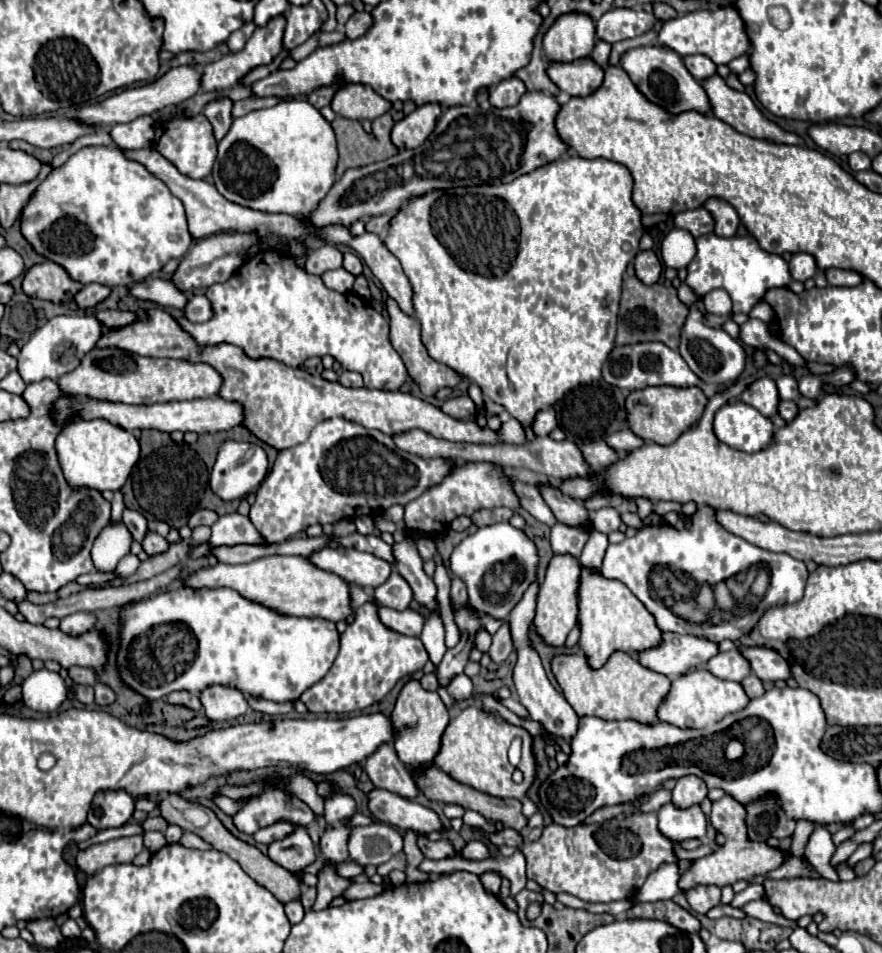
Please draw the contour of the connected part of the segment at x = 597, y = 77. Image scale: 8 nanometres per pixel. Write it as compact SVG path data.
M590 57L576 59L576 63L548 63L548 77L568 95L590 95L602 85L604 71Z

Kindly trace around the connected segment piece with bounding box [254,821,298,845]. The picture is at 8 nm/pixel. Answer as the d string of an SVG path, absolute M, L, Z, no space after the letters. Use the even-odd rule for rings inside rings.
M280 821L280 823L272 823L272 825L268 825L268 827L264 827L264 829L260 829L256 835L254 835L254 839L258 841L258 843L274 843L276 839L284 839L284 835L292 835L292 831L296 831L298 829L298 825L296 823L288 823L288 821Z

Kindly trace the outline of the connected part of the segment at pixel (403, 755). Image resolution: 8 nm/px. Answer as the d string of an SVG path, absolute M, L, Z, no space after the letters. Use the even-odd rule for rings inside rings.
M410 679L396 701L396 707L392 711L392 723L396 729L396 753L398 759L408 767L408 769L418 769L434 763L434 755L438 753L440 747L440 737L448 725L450 717L446 711L446 705L442 703L440 695L436 691L426 691L420 681Z

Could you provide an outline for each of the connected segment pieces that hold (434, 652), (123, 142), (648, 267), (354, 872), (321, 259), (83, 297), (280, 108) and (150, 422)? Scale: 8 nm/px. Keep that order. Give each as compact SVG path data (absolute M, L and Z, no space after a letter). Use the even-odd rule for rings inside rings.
M430 615L430 619L426 621L424 629L422 629L422 635L420 635L428 655L430 655L430 661L438 667L440 665L440 659L442 655L446 653L446 645L444 645L444 625L440 621L438 615Z
M138 117L124 125L112 125L110 137L122 149L144 149L152 147L154 139L154 121L152 117Z
M640 251L634 259L634 267L636 267L636 277L646 285L652 285L660 279L662 263L654 251Z
M352 861L339 863L336 866L337 873L345 878L352 878L363 874L365 867L362 867Z
M322 245L320 249L312 251L306 261L306 271L312 275L322 275L324 271L342 267L342 253L334 245Z
M90 283L90 285L84 285L78 295L74 295L74 301L76 301L80 307L86 309L86 307L96 307L96 305L102 303L108 295L110 295L110 289L108 289L106 285Z
M282 101L270 109L256 109L232 121L230 131L218 143L218 157L212 177L218 193L242 207L266 213L308 215L336 183L336 135L322 113L306 101Z
M208 397L208 399L192 399L192 401L176 401L176 403L156 403L156 405L126 405L126 403L110 403L110 401L96 401L96 399L58 399L56 407L56 421L78 413L82 419L106 419L114 425L120 425L126 431L132 429L158 429L158 431L196 431L196 433L218 433L228 431L244 421L244 405L228 399Z

